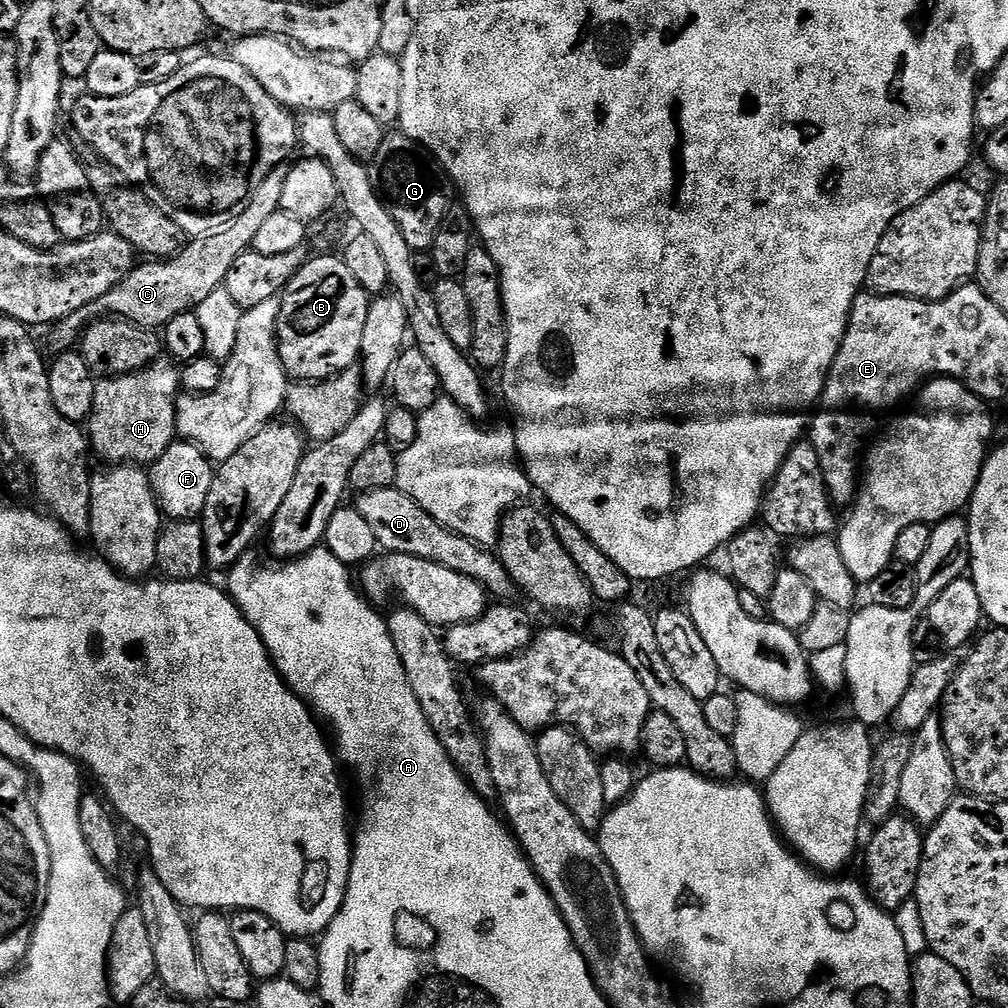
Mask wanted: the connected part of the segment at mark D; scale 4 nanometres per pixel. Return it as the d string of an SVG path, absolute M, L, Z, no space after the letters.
M393 486L382 490L370 490L359 493L355 497L354 506L358 514L370 525L377 545L385 553L397 552L410 554L414 558L426 558L426 562L434 562L438 566L446 566L446 570L454 570L466 578L474 578L492 598L508 598L514 592L512 579L508 577L506 566L502 566L499 555L495 551L482 548L472 540L462 538L456 532L443 528L418 502L414 502L399 488Z

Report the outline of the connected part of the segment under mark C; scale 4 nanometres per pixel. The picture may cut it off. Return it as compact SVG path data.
M287 163L278 165L254 190L246 210L234 218L222 230L218 230L209 236L197 236L189 239L184 247L175 256L159 262L140 262L128 273L128 277L114 290L107 292L102 298L82 306L82 310L74 310L66 318L56 321L52 332L52 344L56 350L72 350L80 343L80 337L85 328L98 320L111 314L121 320L128 320L140 328L149 330L163 329L170 318L178 318L178 314L186 314L193 311L199 304L206 302L214 290L224 287L226 274L230 274L230 266L234 266L235 260L243 252L249 251L258 234L258 229L267 222L273 214L281 211L282 190L286 183L289 170Z

